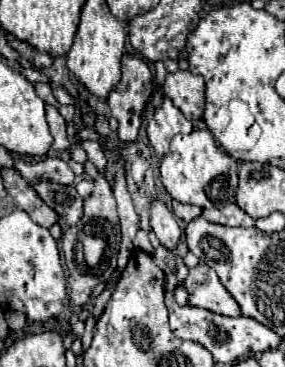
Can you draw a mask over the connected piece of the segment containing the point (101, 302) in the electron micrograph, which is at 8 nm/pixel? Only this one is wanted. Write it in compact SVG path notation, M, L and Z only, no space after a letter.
M106 288L106 290L104 290L104 292L94 300L94 312L92 312L92 316L98 318L98 316L104 312L104 308L106 308L110 296L112 296L112 290L114 290L114 288Z

